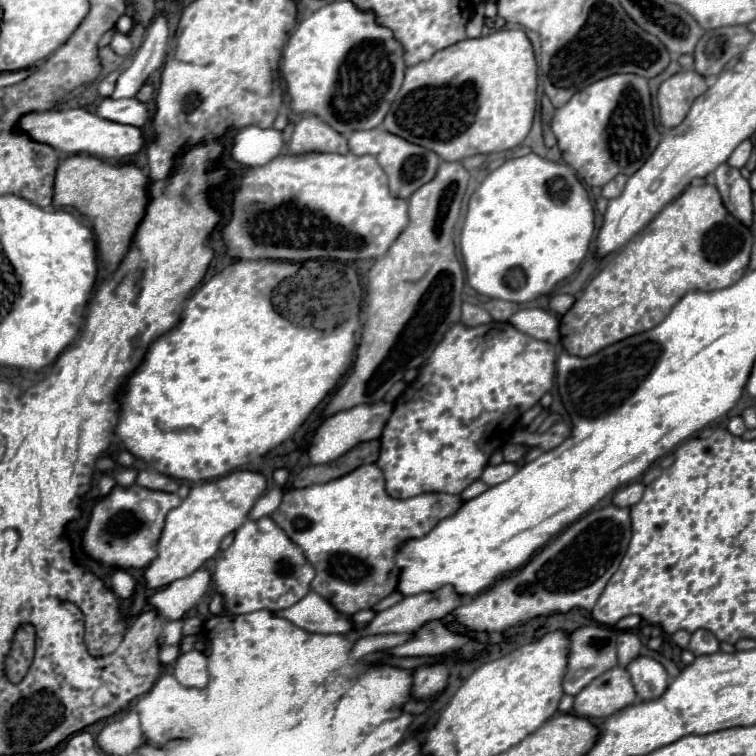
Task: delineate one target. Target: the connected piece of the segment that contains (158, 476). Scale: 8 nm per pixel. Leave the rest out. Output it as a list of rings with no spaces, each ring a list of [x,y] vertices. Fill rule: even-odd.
[[[140,471],[136,477],[136,485],[152,489],[152,491],[168,491],[176,493],[178,491],[178,481],[172,477],[164,477],[162,473],[156,471]]]

